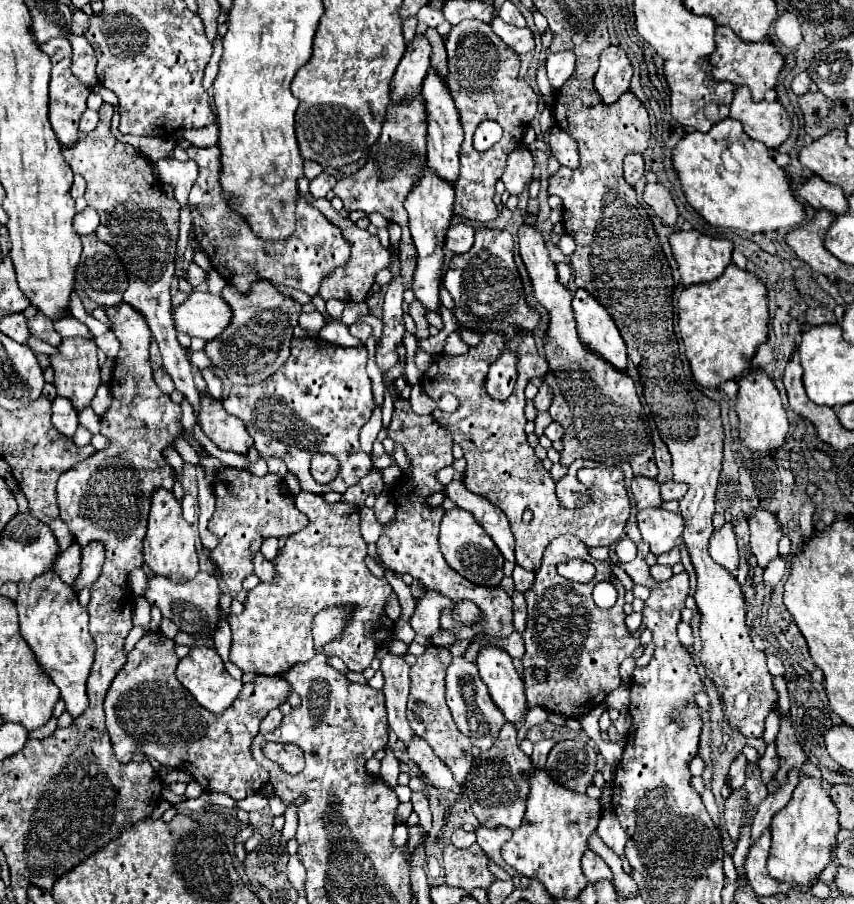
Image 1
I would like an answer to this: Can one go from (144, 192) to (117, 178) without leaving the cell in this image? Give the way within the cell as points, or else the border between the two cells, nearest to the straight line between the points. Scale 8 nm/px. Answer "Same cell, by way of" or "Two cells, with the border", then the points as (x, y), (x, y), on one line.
Same cell, by way of (134, 177)

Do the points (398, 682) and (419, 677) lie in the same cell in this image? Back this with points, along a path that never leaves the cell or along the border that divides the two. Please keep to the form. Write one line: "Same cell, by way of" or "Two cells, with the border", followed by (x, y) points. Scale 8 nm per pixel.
Two cells, with the border (411, 667), (409, 671), (410, 687), (406, 708), (406, 716), (407, 721), (410, 723), (410, 728), (412, 728), (412, 730), (414, 730), (415, 733)

